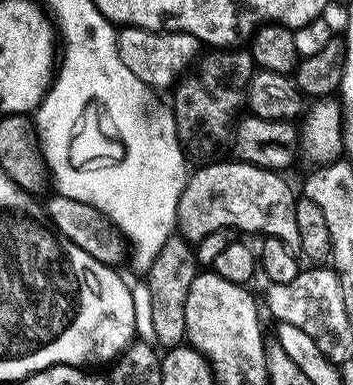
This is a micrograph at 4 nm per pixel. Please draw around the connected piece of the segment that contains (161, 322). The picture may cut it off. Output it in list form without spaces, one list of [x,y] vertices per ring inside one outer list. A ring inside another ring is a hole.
[[[179,234],[169,238],[166,246],[158,250],[154,262],[146,269],[146,281],[153,299],[155,343],[161,349],[178,348],[185,343],[186,294],[190,294],[190,282],[194,282],[197,271],[196,249]]]

